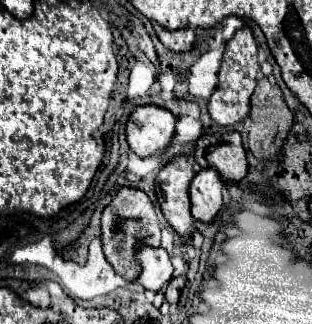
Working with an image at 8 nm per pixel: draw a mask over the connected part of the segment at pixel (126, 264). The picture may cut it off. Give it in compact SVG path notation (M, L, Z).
M123 187L115 195L115 199L105 207L101 217L101 241L107 261L113 269L127 281L135 281L141 273L141 265L137 261L137 251L141 247L159 247L161 241L161 227L153 209L151 199L133 187Z

